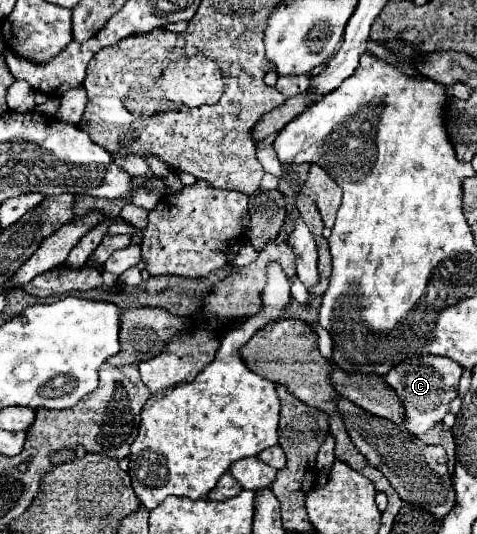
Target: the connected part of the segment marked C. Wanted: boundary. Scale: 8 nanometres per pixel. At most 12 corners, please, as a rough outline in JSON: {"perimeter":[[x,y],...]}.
{"perimeter":[[409,357],[385,381],[423,433],[457,395],[461,365]]}

